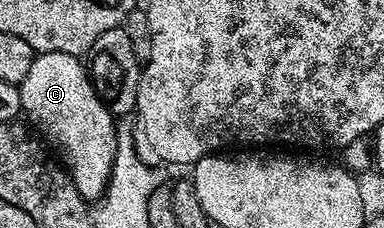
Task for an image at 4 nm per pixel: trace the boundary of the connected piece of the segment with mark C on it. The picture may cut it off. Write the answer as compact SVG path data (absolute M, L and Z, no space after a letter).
M39 52L35 55L32 66L28 70L28 78L22 80L20 87L23 113L27 117L30 115L38 123L37 131L44 137L45 143L55 153L58 151L62 155L61 163L68 169L70 181L76 186L76 190L81 194L83 200L97 201L105 193L106 183L110 181L110 171L114 165L114 155L116 154L118 129L114 113L107 108L101 96L94 89L93 82L90 81L87 65L72 54Z

